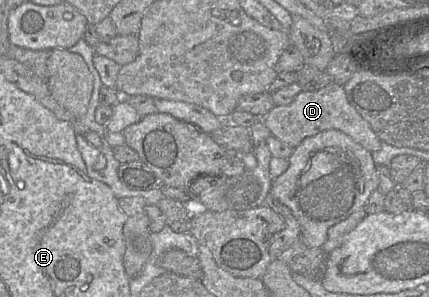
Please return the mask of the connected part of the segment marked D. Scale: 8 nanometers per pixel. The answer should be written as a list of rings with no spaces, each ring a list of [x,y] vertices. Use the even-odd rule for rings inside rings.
[[[333,81],[319,90],[302,90],[290,104],[274,105],[266,115],[261,117],[261,121],[271,135],[292,148],[298,146],[305,138],[330,129],[342,131],[369,152],[381,148],[379,137],[347,100],[344,87]]]

